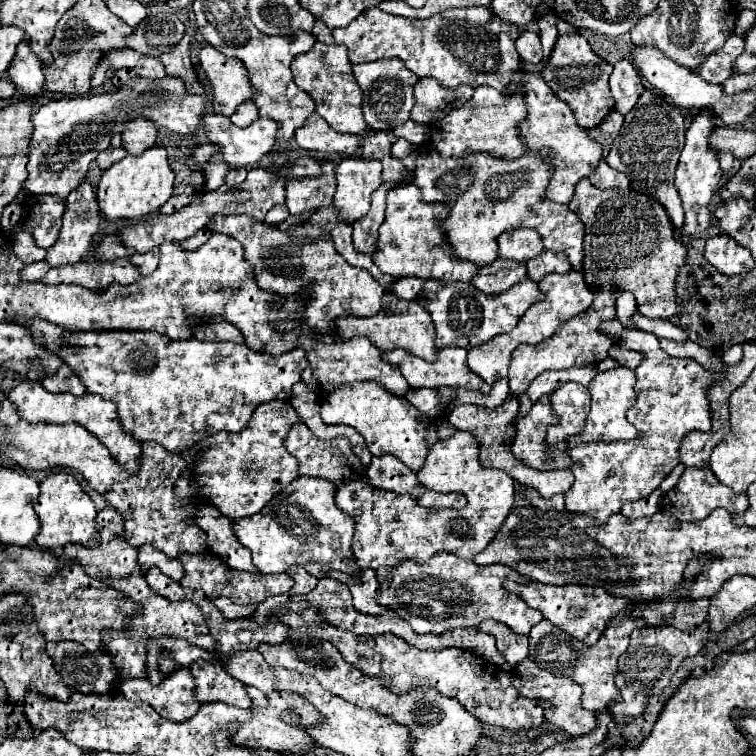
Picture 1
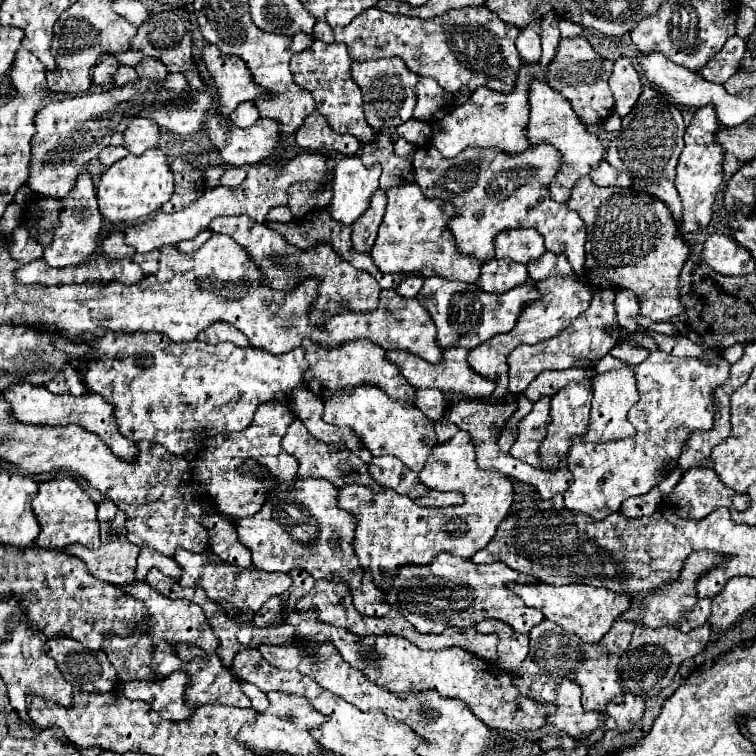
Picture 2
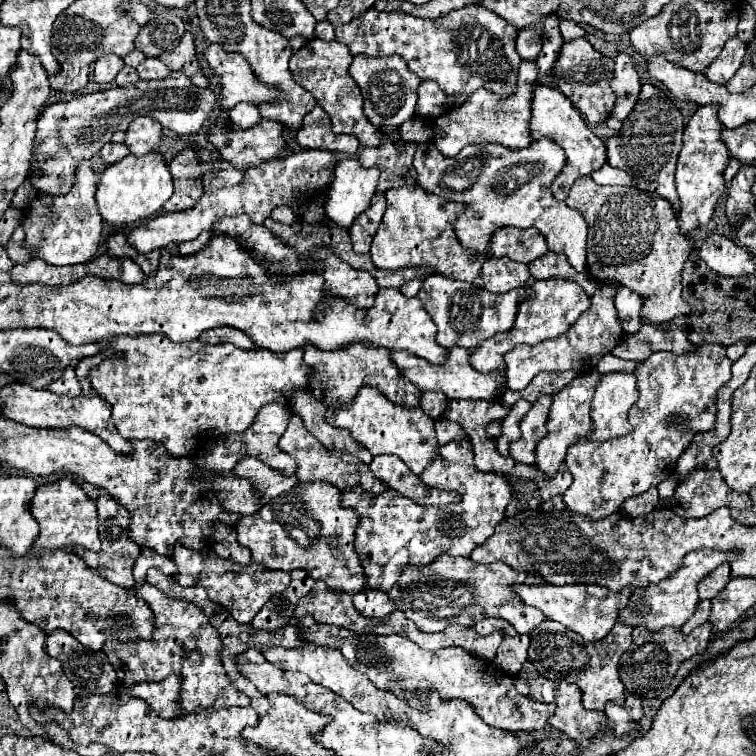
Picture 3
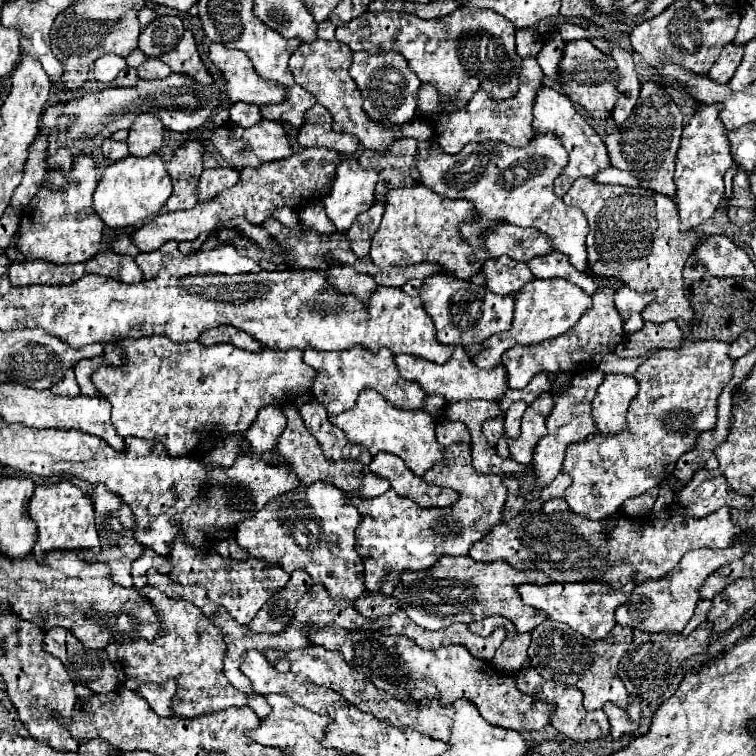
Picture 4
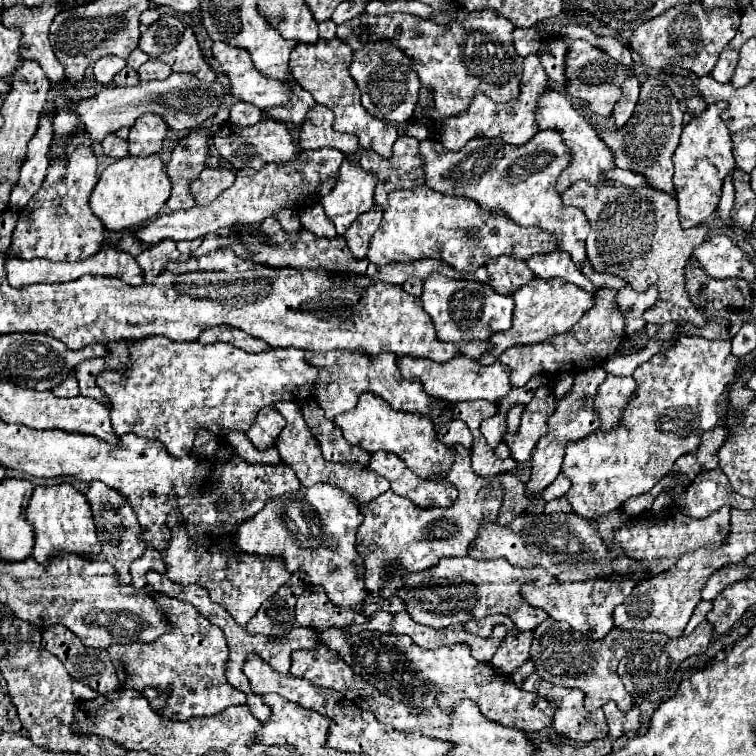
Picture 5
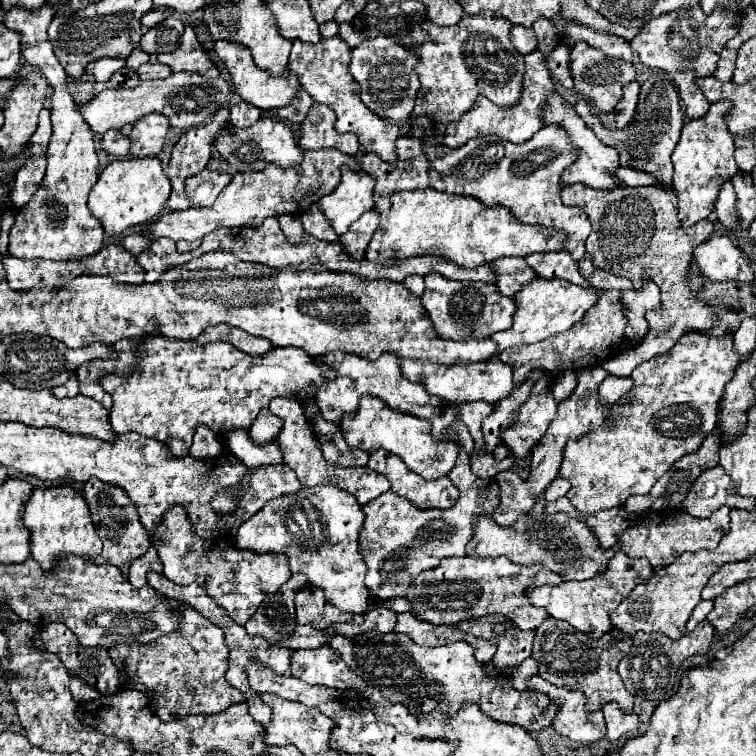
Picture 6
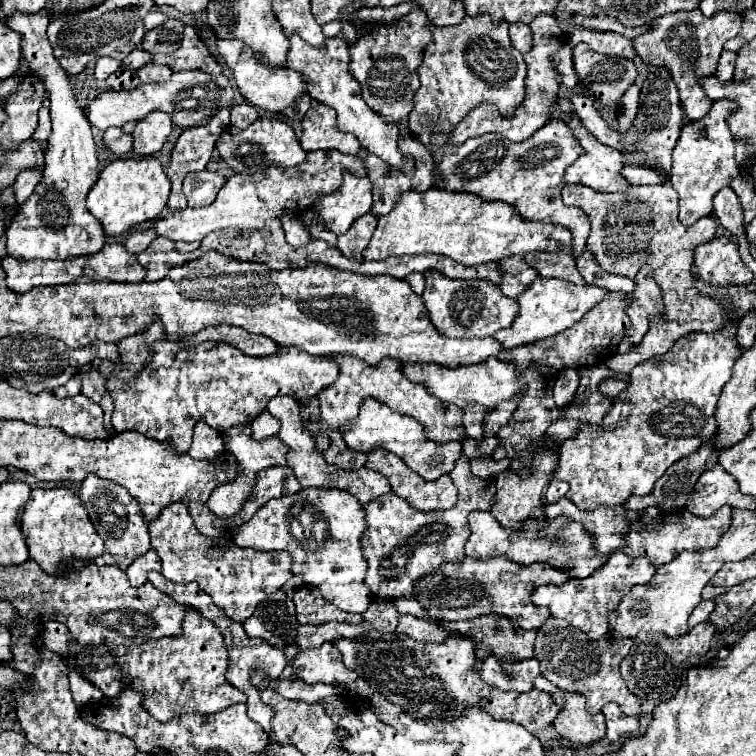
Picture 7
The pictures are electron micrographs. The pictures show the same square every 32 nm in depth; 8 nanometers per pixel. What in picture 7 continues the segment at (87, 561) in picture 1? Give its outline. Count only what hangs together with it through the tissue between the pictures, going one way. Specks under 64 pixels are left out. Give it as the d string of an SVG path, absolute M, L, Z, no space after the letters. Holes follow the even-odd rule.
M86 476L78 490L80 500L84 502L92 524L96 526L98 534L104 538L104 554L96 560L98 564L114 564L120 570L126 570L132 560L136 560L140 554L144 554L150 548L150 536L148 536L148 524L140 516L140 504L128 496L128 490L112 480L104 480L100 476Z

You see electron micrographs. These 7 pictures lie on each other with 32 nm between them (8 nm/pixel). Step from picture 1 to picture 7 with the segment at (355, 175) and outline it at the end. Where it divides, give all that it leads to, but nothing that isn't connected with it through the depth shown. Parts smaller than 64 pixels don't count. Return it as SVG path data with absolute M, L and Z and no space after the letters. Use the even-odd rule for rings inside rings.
M344 172L342 186L328 196L322 196L312 206L316 220L324 222L326 230L342 236L348 232L352 222L364 216L372 206L372 182Z

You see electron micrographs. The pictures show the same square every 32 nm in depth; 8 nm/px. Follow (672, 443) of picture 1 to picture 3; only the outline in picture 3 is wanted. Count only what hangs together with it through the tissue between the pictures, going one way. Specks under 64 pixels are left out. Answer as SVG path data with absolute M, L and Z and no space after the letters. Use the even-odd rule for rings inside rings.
M698 344L692 352L674 354L674 352L652 352L644 362L638 364L634 376L638 380L638 400L632 404L628 412L628 420L632 424L632 432L628 436L594 442L580 440L568 448L564 466L572 474L574 482L564 492L564 502L568 510L588 516L590 520L602 520L620 510L620 504L630 498L644 494L648 488L658 486L662 480L672 476L676 468L676 460L680 454L692 444L698 432L706 432L714 428L716 420L716 392L732 378L732 360L726 356L726 346L720 344Z

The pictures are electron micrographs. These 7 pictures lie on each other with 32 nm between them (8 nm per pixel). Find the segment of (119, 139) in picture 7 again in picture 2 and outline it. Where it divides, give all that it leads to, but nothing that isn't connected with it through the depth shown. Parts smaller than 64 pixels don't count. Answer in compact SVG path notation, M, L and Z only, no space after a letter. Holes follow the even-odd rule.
M106 146L102 152L100 152L100 162L108 168L108 166L112 166L114 162L118 162L118 160L122 160L124 156L128 154L128 150L124 148L124 146Z

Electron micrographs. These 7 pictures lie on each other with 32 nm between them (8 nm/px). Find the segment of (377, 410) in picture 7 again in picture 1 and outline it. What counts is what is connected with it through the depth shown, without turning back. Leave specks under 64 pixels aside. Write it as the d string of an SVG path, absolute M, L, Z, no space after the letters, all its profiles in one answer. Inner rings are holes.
M362 382L334 390L322 402L322 420L326 424L346 424L356 428L356 432L364 436L364 442L372 456L392 454L414 472L424 466L430 448L438 442L436 424L430 418L416 410L406 398L392 396L374 382Z

